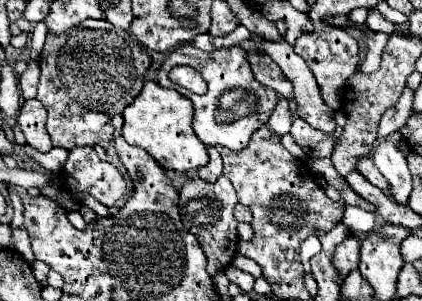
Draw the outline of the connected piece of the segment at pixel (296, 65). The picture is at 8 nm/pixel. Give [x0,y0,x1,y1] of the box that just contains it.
[263,41,337,133]

